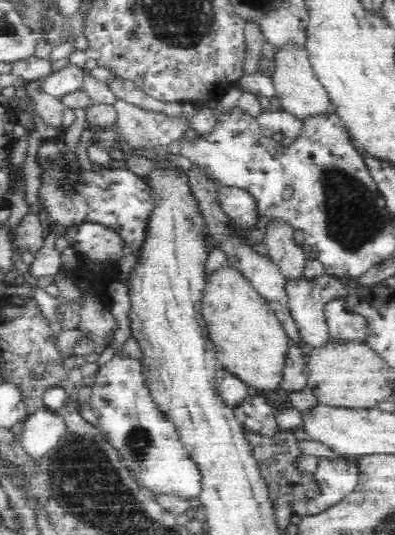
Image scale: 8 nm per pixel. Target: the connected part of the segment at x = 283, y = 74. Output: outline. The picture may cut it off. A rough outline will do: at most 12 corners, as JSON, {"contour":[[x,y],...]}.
{"contour":[[302,44],[274,49],[268,74],[281,108],[298,120],[331,111]]}

